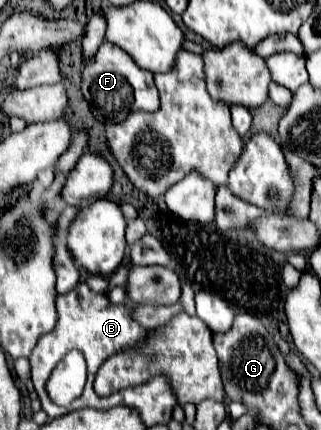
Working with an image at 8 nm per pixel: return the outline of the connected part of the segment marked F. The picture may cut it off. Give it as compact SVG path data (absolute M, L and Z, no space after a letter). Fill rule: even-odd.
M105 41L95 59L83 69L83 95L91 105L91 113L101 123L121 123L131 113L137 111L157 111L159 109L159 93L153 83L153 73L141 69L129 53L125 53L121 47Z

